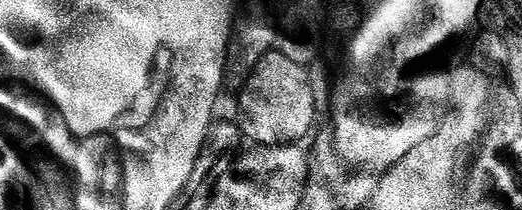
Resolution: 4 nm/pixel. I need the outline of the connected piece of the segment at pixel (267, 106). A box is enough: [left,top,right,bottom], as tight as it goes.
[238,50,315,146]

